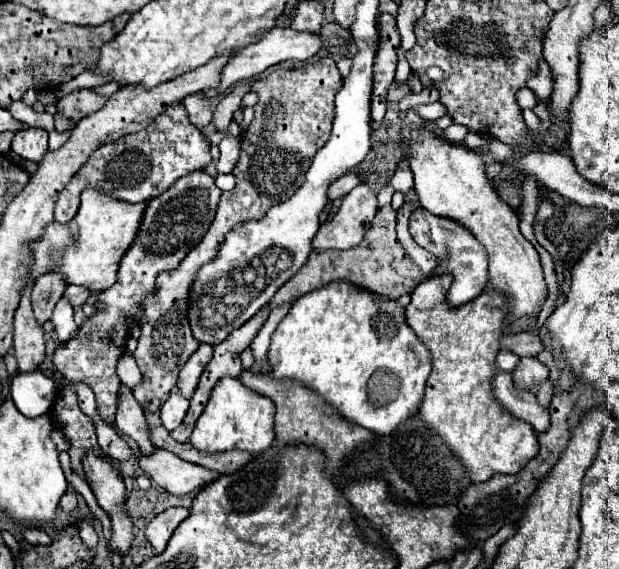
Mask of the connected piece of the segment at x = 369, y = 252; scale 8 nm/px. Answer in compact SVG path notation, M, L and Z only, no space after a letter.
M387 204L377 212L373 228L367 230L367 234L359 246L349 248L349 250L313 250L307 264L285 286L281 286L281 290L277 290L277 294L273 296L271 308L277 308L279 304L283 304L291 298L303 296L309 290L315 290L315 288L325 286L339 278L347 278L349 282L353 282L361 288L367 288L379 296L385 296L389 300L397 300L403 294L411 294L417 284L427 280L427 276L411 262L409 254L397 240L395 218L397 218L397 212L391 208L391 204Z

